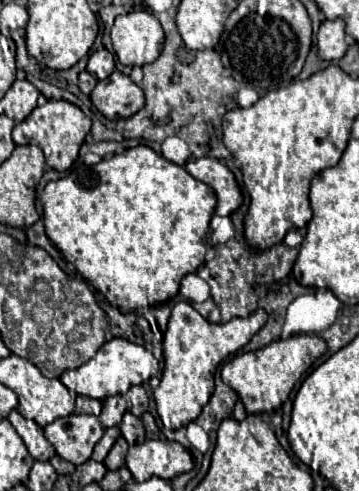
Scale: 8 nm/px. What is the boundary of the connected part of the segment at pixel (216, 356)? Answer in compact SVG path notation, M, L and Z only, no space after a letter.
M178 302L172 308L172 316L168 320L168 328L164 332L164 372L158 388L154 390L156 410L162 418L164 426L170 430L178 430L190 422L194 422L204 404L210 400L214 392L214 372L230 354L236 354L242 346L250 342L250 338L266 324L268 314L264 310L256 310L248 318L234 318L224 324L212 324L200 312L192 308L190 302Z

